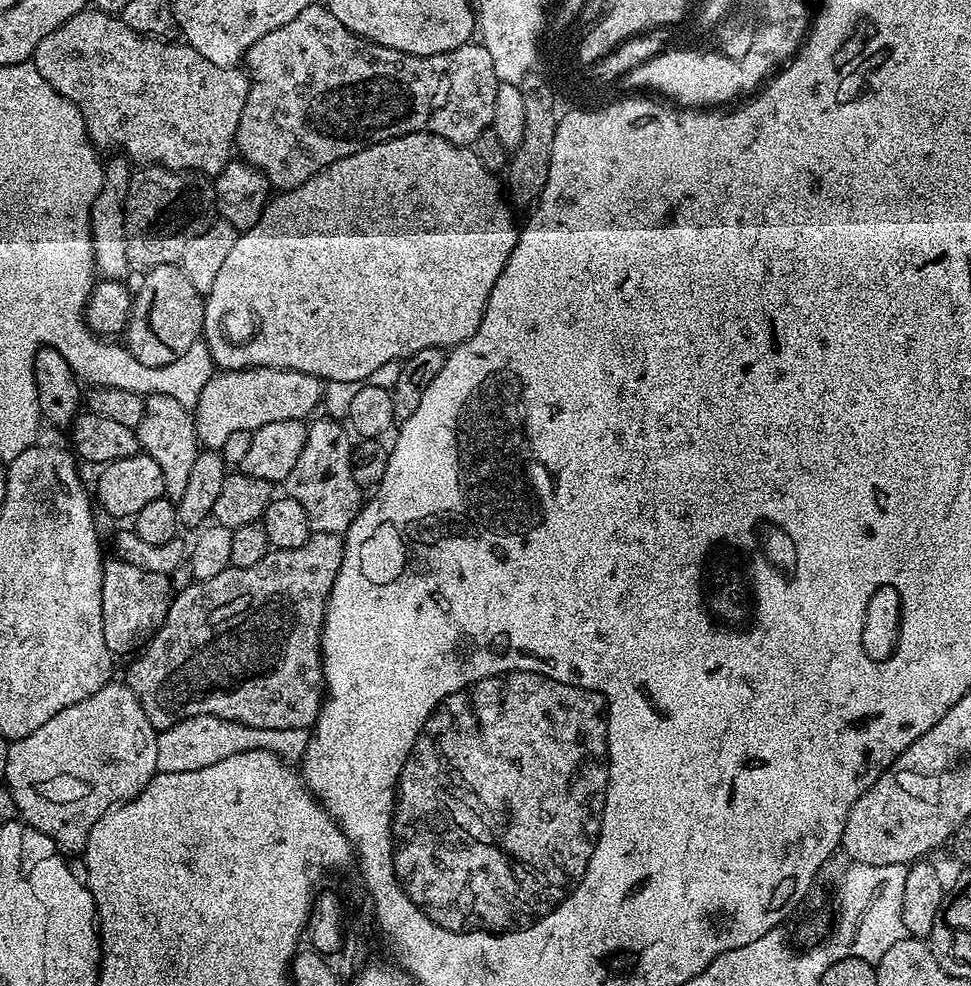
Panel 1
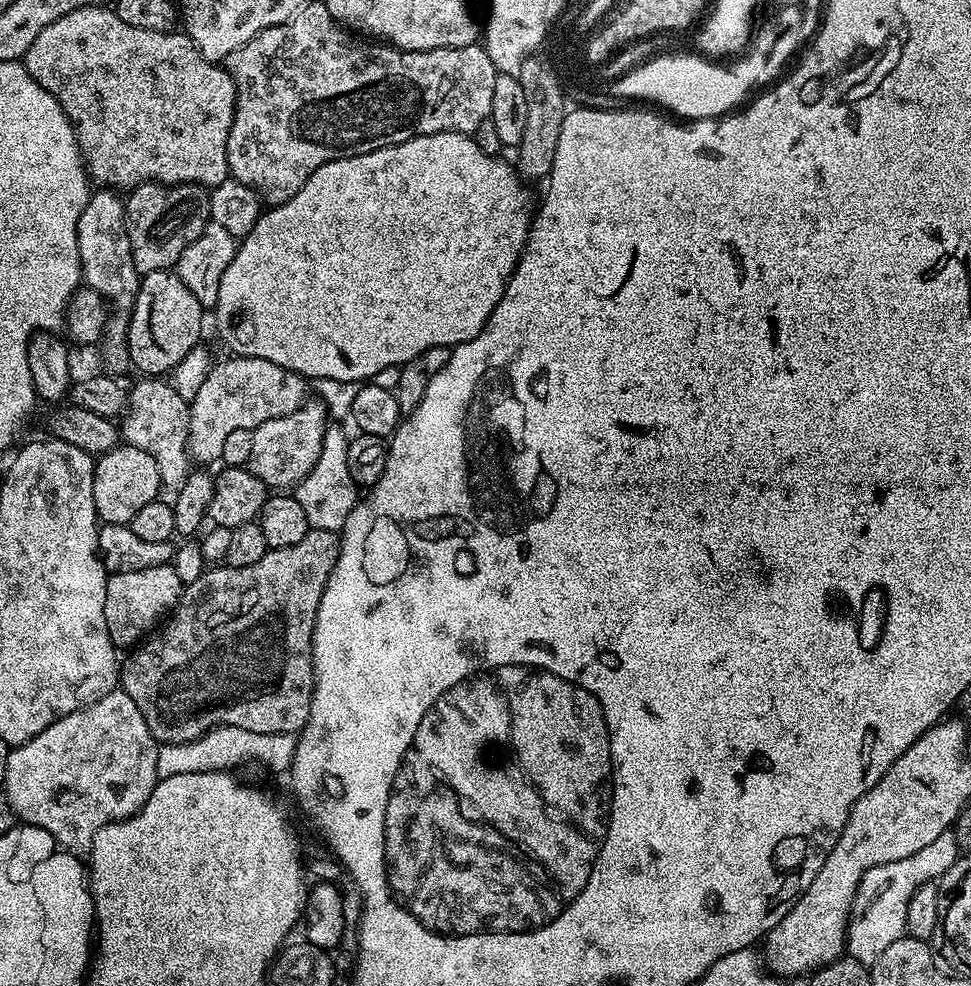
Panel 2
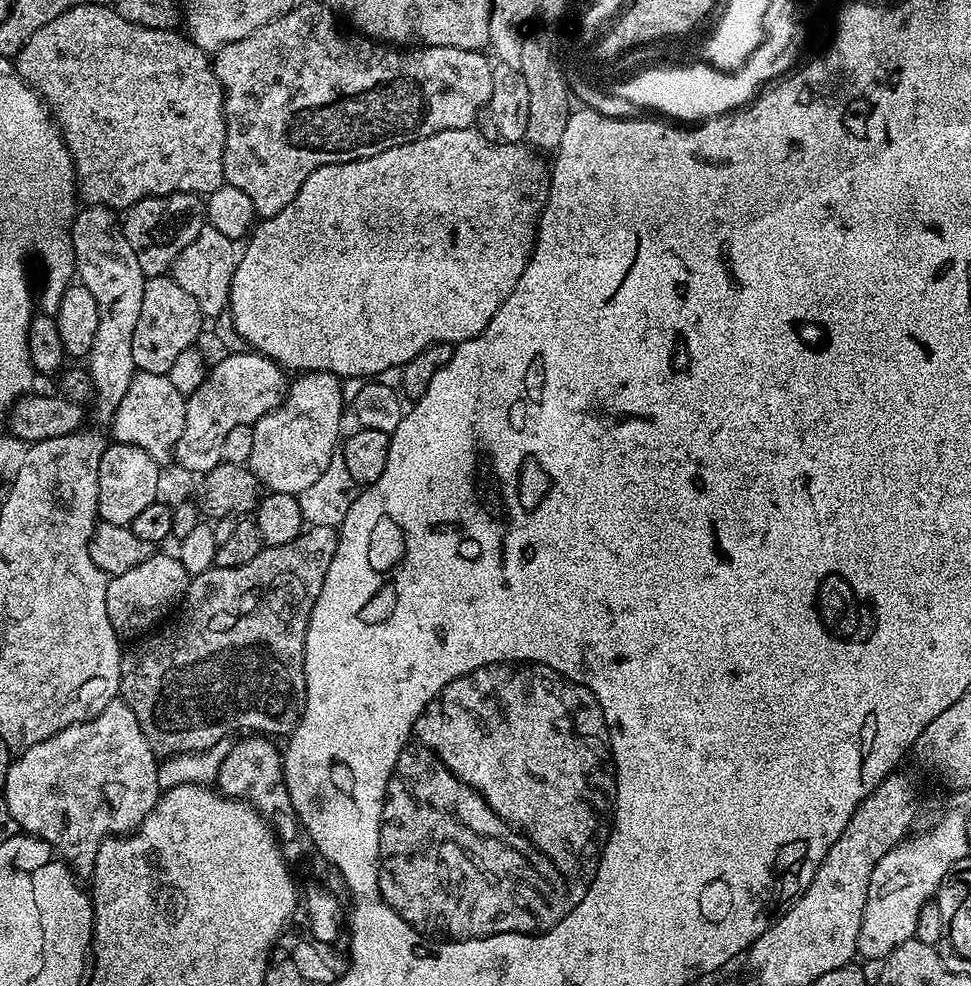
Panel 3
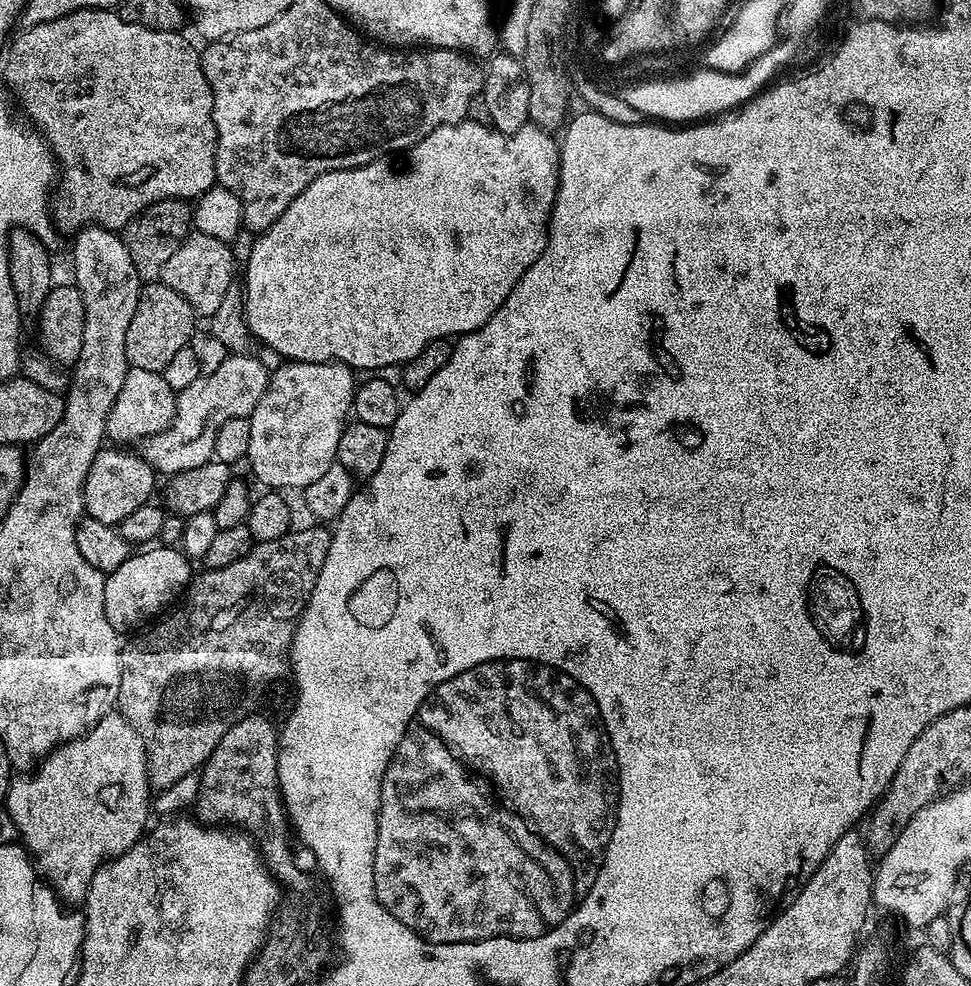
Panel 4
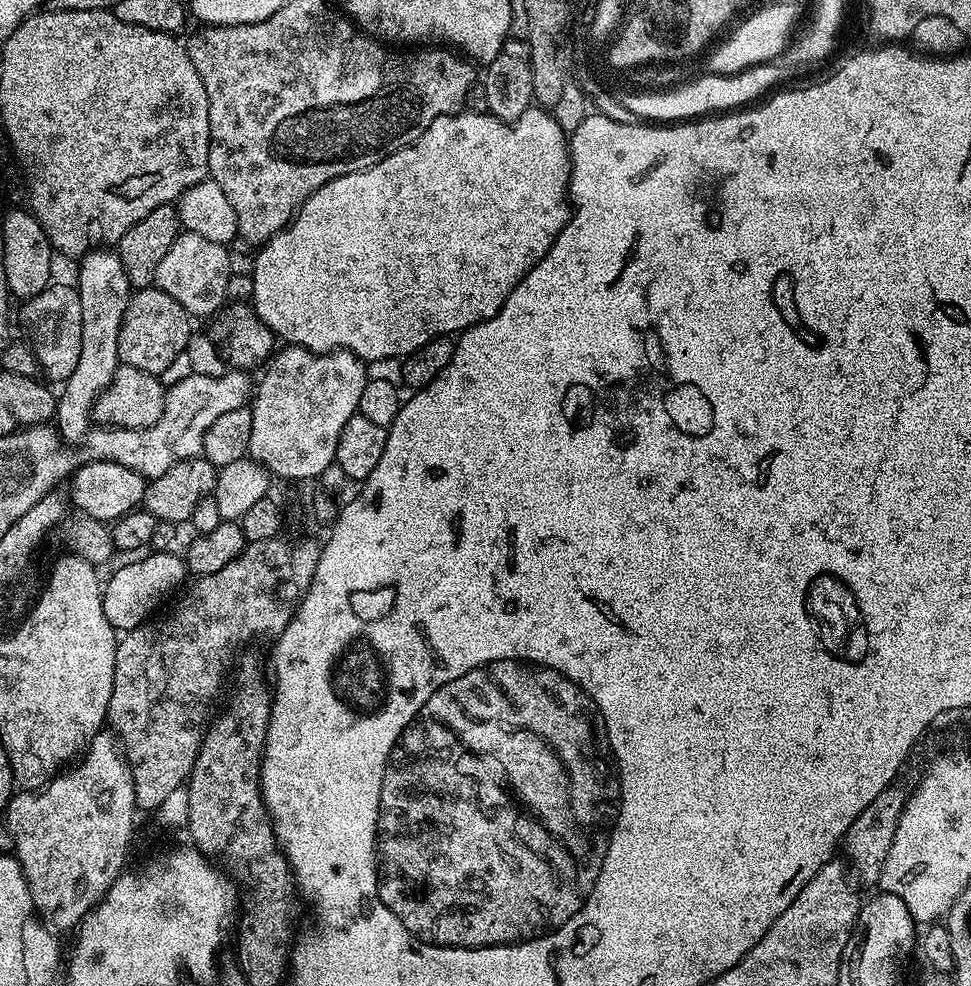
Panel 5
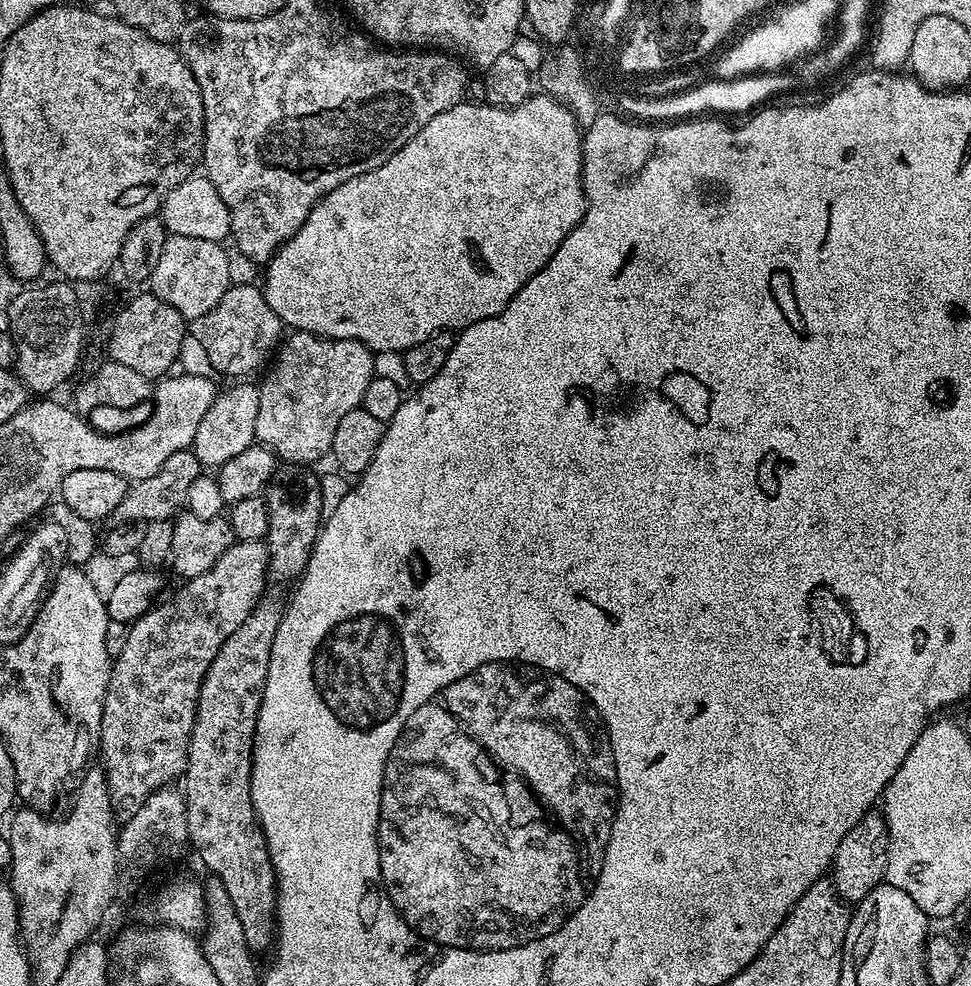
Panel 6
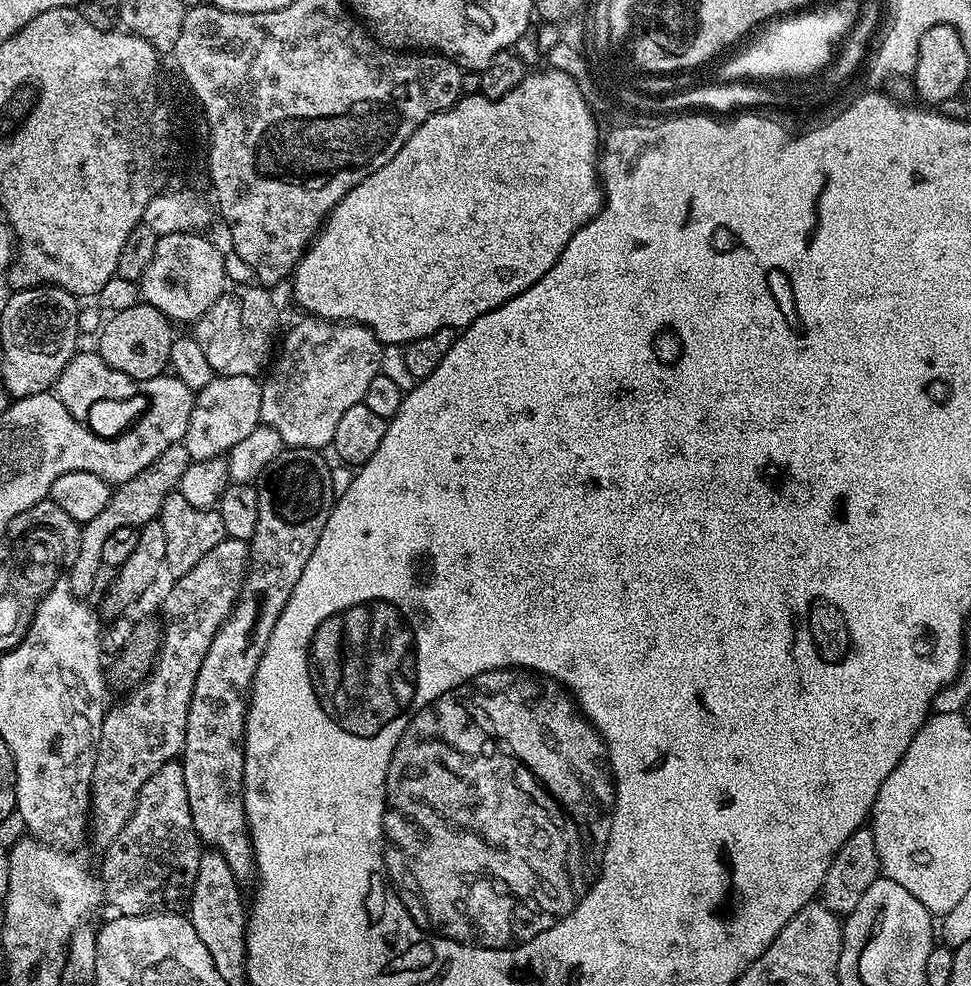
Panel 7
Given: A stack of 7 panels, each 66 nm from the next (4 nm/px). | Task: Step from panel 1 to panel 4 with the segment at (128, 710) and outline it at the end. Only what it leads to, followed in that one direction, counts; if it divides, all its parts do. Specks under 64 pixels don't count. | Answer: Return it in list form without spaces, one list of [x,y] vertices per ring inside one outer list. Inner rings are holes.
[[[113,710],[109,712],[108,716],[97,722],[90,731],[79,736],[76,740],[71,740],[69,744],[63,744],[60,748],[54,749],[49,756],[45,756],[31,774],[24,774],[19,778],[13,779],[8,786],[6,807],[10,818],[14,818],[14,826],[18,826],[24,847],[28,849],[37,869],[42,873],[43,879],[47,881],[52,891],[60,897],[65,905],[79,905],[84,897],[88,895],[88,887],[94,878],[94,874],[100,869],[100,865],[109,858],[120,856],[126,850],[134,847],[142,839],[146,829],[149,827],[150,785],[148,782],[148,759],[145,757],[142,738],[136,733],[134,726],[130,726],[130,722],[126,717],[120,715],[119,711]]]

